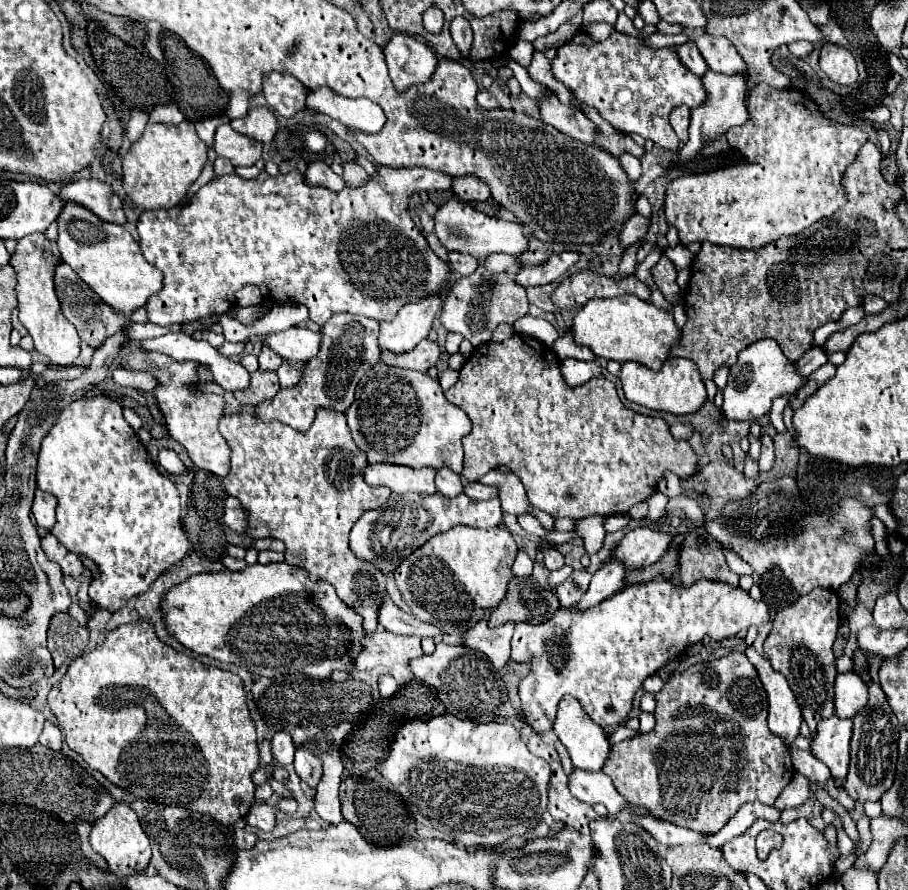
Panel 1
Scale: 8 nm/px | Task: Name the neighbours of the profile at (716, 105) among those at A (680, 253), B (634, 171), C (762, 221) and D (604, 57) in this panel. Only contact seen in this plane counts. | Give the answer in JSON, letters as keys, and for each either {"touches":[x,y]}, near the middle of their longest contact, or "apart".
{"A":"apart","B":"apart","C":{"touches":[747,112]},"D":{"touches":[704,93]}}

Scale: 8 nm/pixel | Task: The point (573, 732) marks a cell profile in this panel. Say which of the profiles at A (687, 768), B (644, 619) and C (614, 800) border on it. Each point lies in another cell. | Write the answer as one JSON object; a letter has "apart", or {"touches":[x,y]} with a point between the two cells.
{"A":{"touches":[607,758]},"B":{"touches":[581,706]},"C":{"touches":[587,769]}}

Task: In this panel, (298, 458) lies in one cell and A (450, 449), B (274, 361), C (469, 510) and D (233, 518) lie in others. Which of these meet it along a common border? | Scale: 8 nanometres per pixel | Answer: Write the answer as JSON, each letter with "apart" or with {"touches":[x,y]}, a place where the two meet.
{"A":{"touches":[353,439]},"B":"apart","C":{"touches":[353,527]},"D":{"touches":[242,509]}}

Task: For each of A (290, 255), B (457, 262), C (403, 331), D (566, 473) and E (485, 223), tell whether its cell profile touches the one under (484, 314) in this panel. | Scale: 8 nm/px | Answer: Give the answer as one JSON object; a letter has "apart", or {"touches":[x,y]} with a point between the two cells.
{"A":{"touches":[450,288]},"B":{"touches":[468,274]},"C":{"touches":[441,307]},"D":{"touches":[483,344]},"E":{"touches":[499,253]}}

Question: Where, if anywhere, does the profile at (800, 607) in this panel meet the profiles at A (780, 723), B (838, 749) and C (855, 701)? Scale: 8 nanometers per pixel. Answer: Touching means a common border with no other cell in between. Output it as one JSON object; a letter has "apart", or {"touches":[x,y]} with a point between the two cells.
{"A":{"touches":[787,682]},"B":{"touches":[817,724]},"C":{"touches":[833,693]}}

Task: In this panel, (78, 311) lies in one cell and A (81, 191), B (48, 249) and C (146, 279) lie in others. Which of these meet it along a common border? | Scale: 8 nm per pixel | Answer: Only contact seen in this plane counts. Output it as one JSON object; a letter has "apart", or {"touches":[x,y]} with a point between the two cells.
{"A":"apart","B":{"touches":[60,304]},"C":{"touches":[93,290]}}

